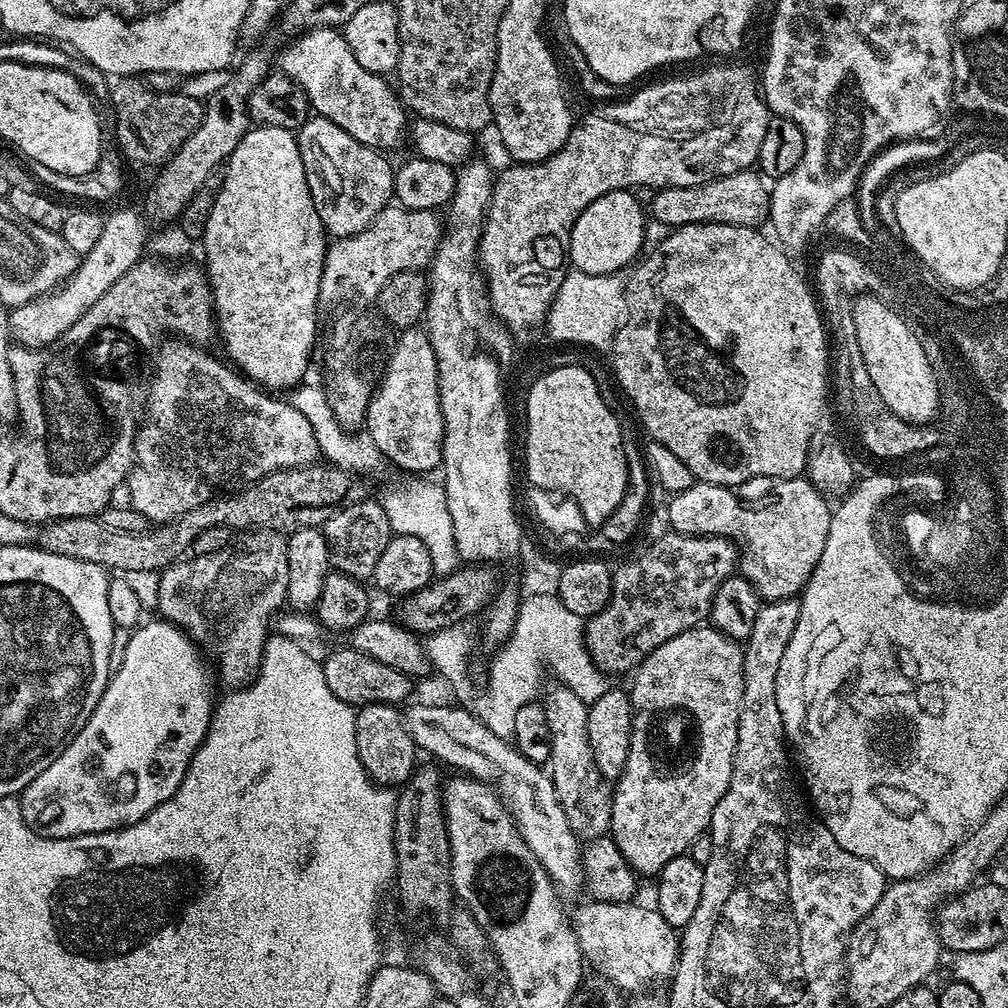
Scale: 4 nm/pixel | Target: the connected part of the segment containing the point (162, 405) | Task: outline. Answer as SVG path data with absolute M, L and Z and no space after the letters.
M183 338L168 343L172 344L159 349L148 404L146 396L146 419L136 434L136 459L126 481L127 503L149 522L167 524L202 506L221 490L231 489L231 484L240 486L283 468L303 468L321 459L318 438L314 438L314 430L302 410L296 410L287 399L275 400L275 395L253 384L223 359L215 360L203 347Z

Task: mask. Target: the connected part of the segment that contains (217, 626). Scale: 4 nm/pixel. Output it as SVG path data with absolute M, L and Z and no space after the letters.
M263 530L253 531L249 536L252 537L248 540L248 548L241 552L221 550L209 556L193 555L163 569L158 576L160 585L156 588L159 615L181 628L205 653L208 651L216 659L216 672L228 690L243 688L259 672L274 617L285 607L288 599L290 566L286 566L287 539L281 533Z

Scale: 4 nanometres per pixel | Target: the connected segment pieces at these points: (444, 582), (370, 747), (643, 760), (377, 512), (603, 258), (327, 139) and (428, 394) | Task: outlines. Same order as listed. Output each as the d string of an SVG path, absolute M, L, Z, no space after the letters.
M460 566L457 567L456 571L450 572L446 576L433 579L432 583L427 584L422 590L411 592L410 595L399 601L400 608L404 611L403 627L413 634L431 634L467 621L467 616L472 615L480 607L483 609L496 595L498 591L496 570L492 566Z
M361 704L355 709L355 714L358 758L372 783L381 786L407 784L418 764L418 749L406 730L401 709L395 704Z
M697 626L670 638L670 642L662 642L640 663L631 677L632 688L632 737L630 738L630 754L626 758L624 773L615 781L612 793L612 827L610 835L612 841L618 846L618 850L626 858L626 862L632 867L632 871L641 877L655 877L674 858L685 855L691 849L692 844L709 831L712 823L712 815L726 790L730 786L732 767L734 766L734 750L738 742L738 718L742 706L742 690L744 689L744 650L737 641L723 636L717 628L711 626Z
M367 498L349 502L343 508L337 508L322 525L322 531L328 543L328 559L335 571L346 574L361 582L372 580L374 566L378 566L378 557L386 550L394 535L390 522L386 518L383 503Z
M631 191L607 192L602 198L590 202L590 206L582 210L578 222L574 222L568 239L568 258L575 271L611 276L624 270L620 268L627 269L641 255L640 247L645 244L645 205L636 201Z
M313 115L298 129L300 153L306 170L306 182L310 194L314 198L314 206L318 210L318 218L322 218L322 226L329 237L353 236L366 230L374 222L374 218L384 208L389 207L393 199L392 182L394 179L393 165L388 165L387 155L377 149L358 142L342 126L330 122L325 116Z
M423 327L405 328L399 333L400 336L396 340L396 345L391 345L390 355L388 357L388 366L384 370L384 379L380 381L376 393L372 395L372 401L368 407L368 415L366 417L366 432L372 437L372 440L378 446L378 450L384 455L385 461L389 465L397 464L400 468L405 468L408 474L428 474L431 468L439 469L444 458L444 419L442 418L442 410L440 409L440 387L438 386L438 366L436 365L436 355L434 354L434 346L430 346L430 338L427 331Z

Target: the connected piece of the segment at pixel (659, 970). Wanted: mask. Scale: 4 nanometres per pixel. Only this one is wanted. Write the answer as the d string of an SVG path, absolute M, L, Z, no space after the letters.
M587 902L576 913L571 913L570 923L574 939L580 947L580 955L593 973L604 976L624 994L640 994L647 984L655 980L667 981L676 971L676 960L680 956L677 929L662 918L655 907L643 908L637 902L606 904Z

